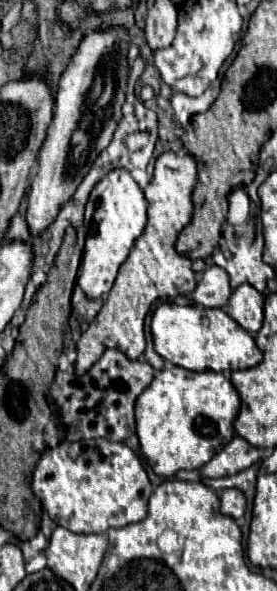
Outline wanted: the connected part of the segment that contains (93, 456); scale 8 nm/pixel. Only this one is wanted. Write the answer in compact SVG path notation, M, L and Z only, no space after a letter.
M105 438L61 442L57 448L45 450L33 472L31 486L51 520L75 534L105 534L109 528L121 528L133 522L141 522L147 516L147 500L153 492L139 456L123 442L115 444Z

